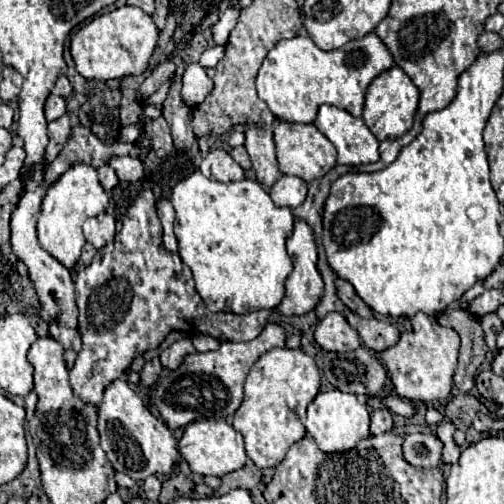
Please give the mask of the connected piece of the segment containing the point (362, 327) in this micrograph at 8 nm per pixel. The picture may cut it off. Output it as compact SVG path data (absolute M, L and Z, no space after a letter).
M345 310L345 318L359 332L361 340L375 352L383 352L395 346L399 340L399 330L389 322L381 322L377 318L361 318L351 310Z

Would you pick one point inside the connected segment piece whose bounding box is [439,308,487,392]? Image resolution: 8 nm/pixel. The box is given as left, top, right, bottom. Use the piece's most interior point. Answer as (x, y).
(472, 353)

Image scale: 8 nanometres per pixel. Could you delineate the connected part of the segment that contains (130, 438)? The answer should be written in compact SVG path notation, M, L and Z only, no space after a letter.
M115 380L105 388L103 402L99 404L99 436L101 448L105 450L111 466L117 472L123 472L137 482L147 480L149 476L157 474L171 474L177 466L181 454L179 444L173 432L167 428L165 422L155 418L143 400L129 388L125 380Z

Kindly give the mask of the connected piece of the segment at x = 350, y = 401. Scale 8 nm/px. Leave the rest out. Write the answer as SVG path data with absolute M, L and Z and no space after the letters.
M339 390L319 392L317 398L307 408L305 420L307 432L315 438L323 452L345 452L357 446L359 440L369 436L369 412L367 404L361 404L355 394L345 394Z

